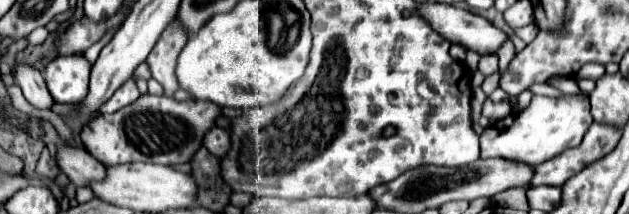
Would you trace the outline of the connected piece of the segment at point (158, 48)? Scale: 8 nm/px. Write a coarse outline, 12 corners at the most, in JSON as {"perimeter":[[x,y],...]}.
{"perimeter":[[174,20],[146,60],[166,96],[180,88],[174,68],[188,40]]}

